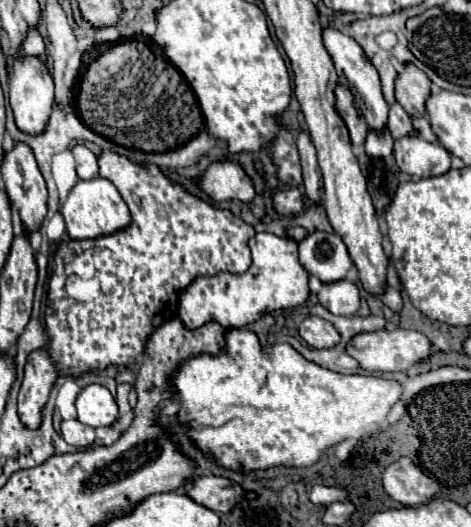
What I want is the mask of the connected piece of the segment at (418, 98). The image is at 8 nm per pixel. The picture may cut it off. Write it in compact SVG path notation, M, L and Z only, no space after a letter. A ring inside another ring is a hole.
M407 64L405 70L397 76L395 98L405 108L411 118L427 116L425 102L431 96L431 80L423 70L413 64Z

